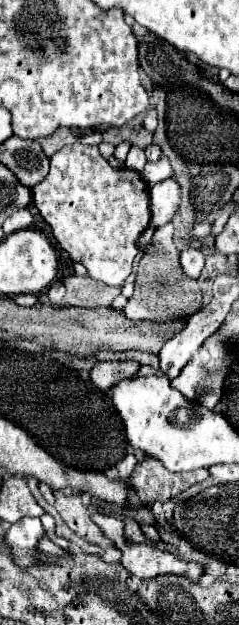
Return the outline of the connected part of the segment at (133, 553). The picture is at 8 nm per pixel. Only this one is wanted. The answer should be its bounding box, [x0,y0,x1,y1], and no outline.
[118,542,204,580]

